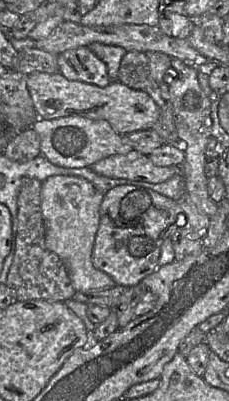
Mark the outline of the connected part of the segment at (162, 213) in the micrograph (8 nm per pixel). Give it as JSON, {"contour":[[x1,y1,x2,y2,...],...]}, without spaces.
{"contour":[[116,186,104,194,100,206,93,265,111,276,116,285,135,286,160,267,163,241,185,223,186,216,178,201,143,186]]}

